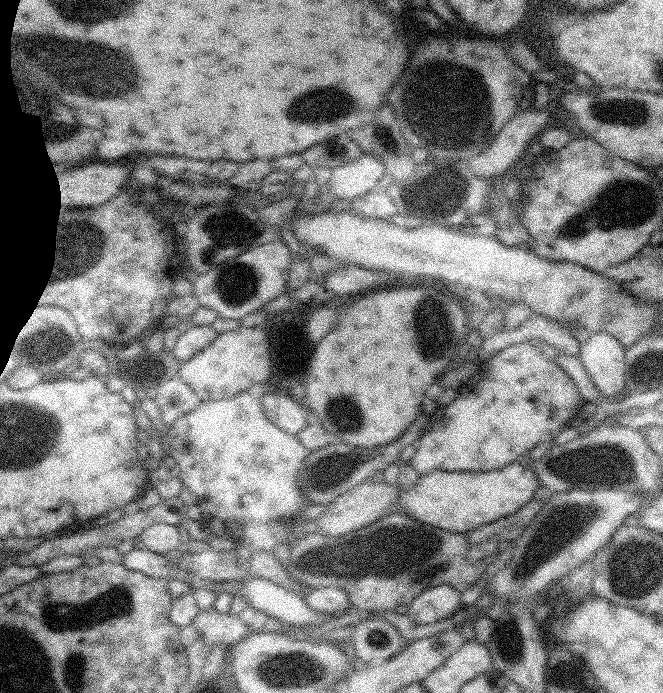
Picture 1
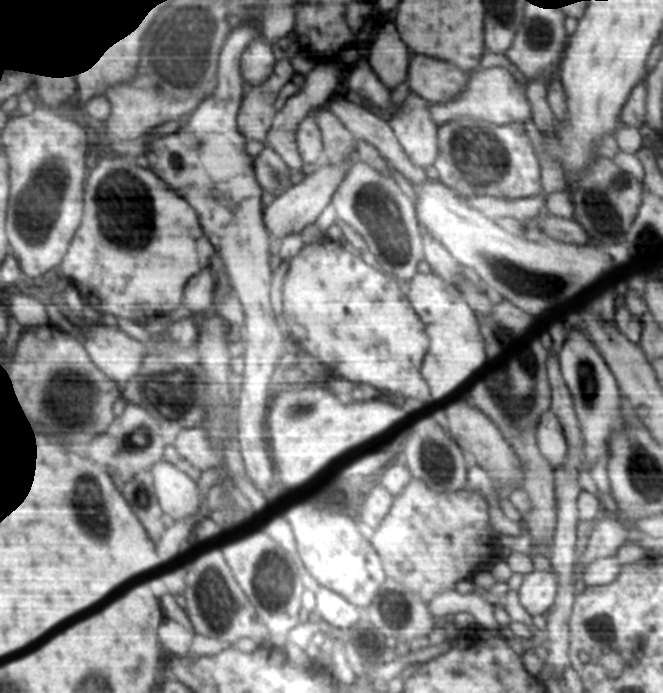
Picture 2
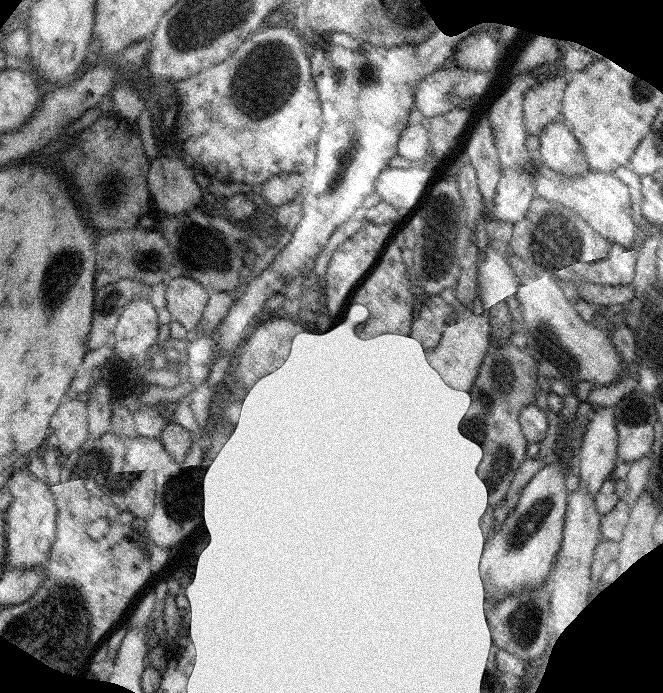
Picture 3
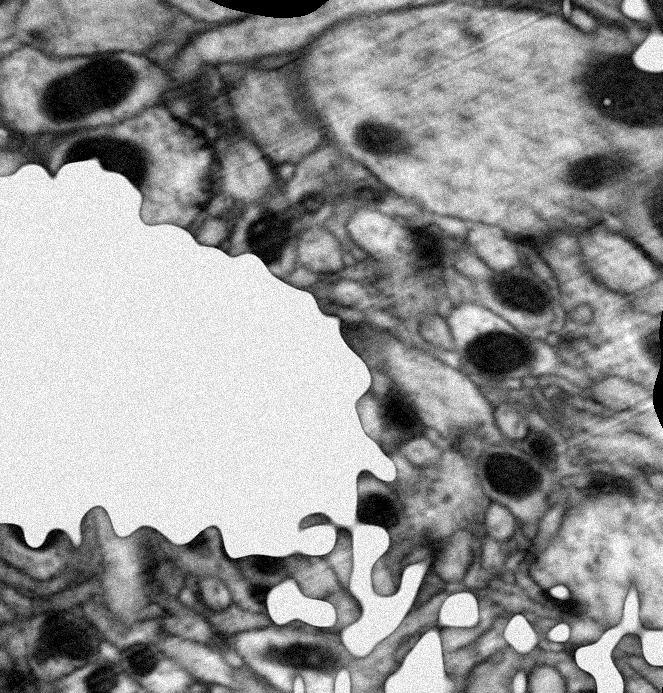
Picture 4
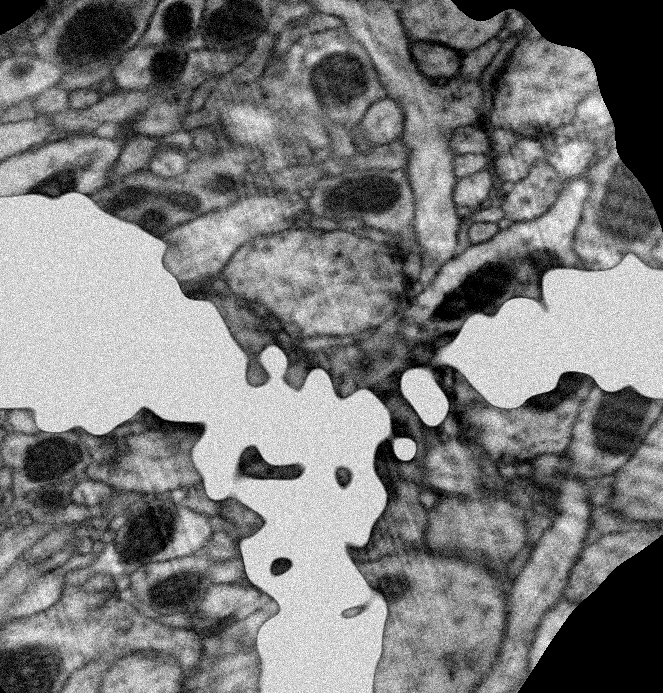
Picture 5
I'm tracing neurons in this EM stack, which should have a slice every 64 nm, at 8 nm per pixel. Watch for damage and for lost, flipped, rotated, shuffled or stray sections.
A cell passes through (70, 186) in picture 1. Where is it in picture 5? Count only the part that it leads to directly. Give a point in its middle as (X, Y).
(145, 678)

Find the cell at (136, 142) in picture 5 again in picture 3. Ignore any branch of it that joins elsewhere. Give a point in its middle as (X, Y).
(530, 468)

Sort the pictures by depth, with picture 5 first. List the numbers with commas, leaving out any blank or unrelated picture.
5, 4, 3, 2, 1

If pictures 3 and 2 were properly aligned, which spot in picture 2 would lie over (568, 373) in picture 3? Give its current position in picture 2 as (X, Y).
(550, 295)

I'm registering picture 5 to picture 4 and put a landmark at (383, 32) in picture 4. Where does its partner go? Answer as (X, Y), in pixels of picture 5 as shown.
(464, 665)

